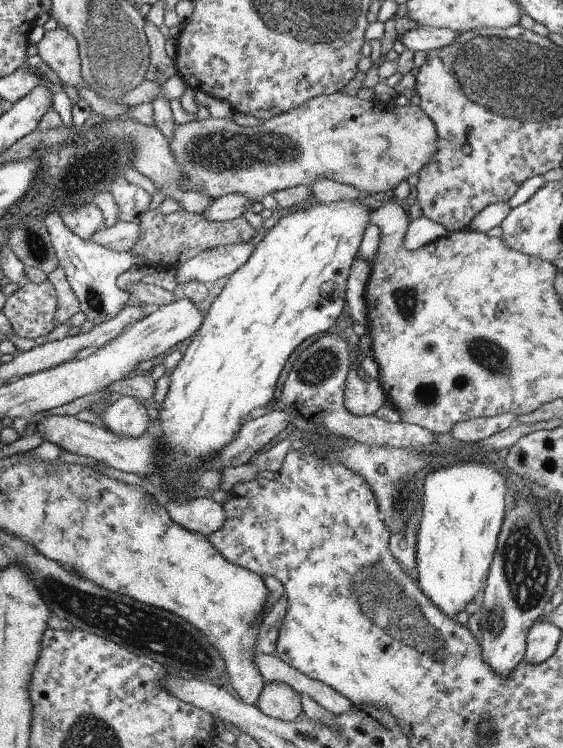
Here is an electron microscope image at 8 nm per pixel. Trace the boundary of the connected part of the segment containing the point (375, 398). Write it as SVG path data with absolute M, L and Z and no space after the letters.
M355 366L349 367L343 390L343 406L353 416L369 416L383 403L383 394L378 380L363 382L355 374Z

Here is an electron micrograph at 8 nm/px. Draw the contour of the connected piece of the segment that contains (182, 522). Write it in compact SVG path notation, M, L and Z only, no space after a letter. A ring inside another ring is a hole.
M196 497L189 500L166 500L163 505L175 524L205 537L213 534L215 530L219 532L225 520L221 504L213 499Z

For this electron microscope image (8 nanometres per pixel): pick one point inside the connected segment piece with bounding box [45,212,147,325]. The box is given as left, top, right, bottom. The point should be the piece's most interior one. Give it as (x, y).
(90, 270)

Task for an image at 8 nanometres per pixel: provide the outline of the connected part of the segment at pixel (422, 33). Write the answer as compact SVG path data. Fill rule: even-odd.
M417 25L415 28L407 30L401 36L399 42L403 44L403 48L407 48L411 52L417 52L418 50L429 52L429 50L437 50L438 48L453 44L457 36L459 36L459 32L451 29L438 29Z

